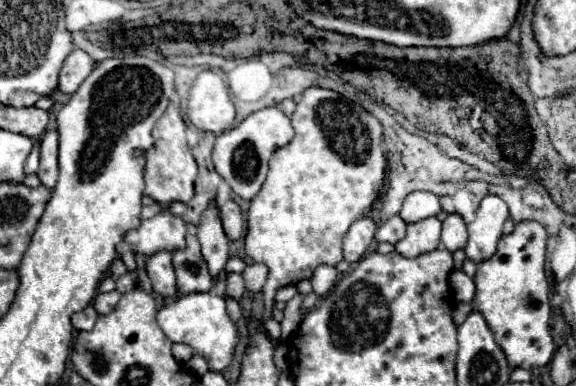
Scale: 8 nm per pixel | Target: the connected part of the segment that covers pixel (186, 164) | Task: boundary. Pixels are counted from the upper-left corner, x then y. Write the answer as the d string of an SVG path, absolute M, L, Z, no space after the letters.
M170 105L166 109L166 113L154 125L152 135L154 135L156 143L146 153L146 169L144 169L146 189L144 189L144 195L152 197L154 201L158 201L162 205L168 205L172 201L188 203L194 197L194 181L196 181L196 175L198 175L198 167L196 167L192 151L186 143L184 121L182 121L180 109L176 105Z

